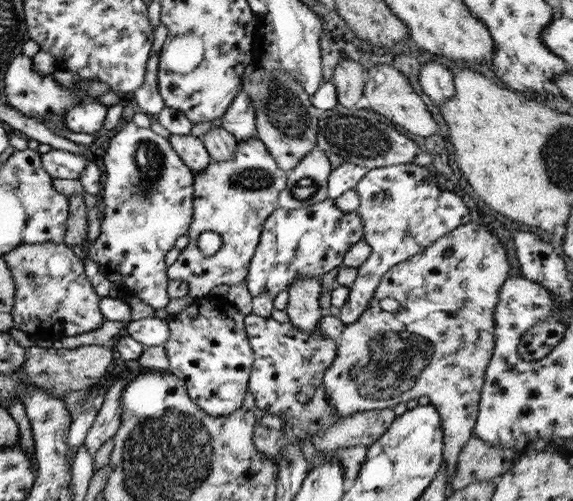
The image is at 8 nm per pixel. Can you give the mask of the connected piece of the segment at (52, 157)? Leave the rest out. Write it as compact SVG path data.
M51 149L40 156L42 169L53 179L78 179L86 158L77 153L68 153L60 149Z

